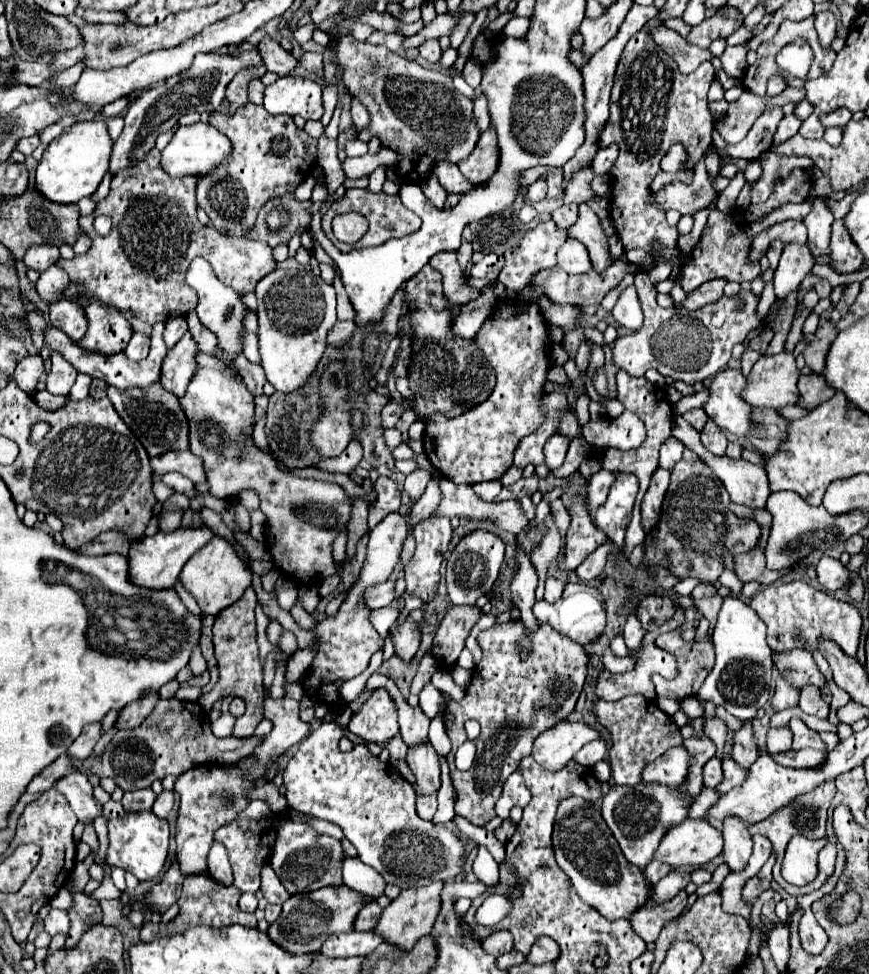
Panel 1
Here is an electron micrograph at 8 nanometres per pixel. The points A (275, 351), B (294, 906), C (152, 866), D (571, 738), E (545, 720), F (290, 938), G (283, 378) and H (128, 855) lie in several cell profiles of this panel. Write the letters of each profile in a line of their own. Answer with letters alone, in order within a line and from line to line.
A G
B F
C H
D
E

